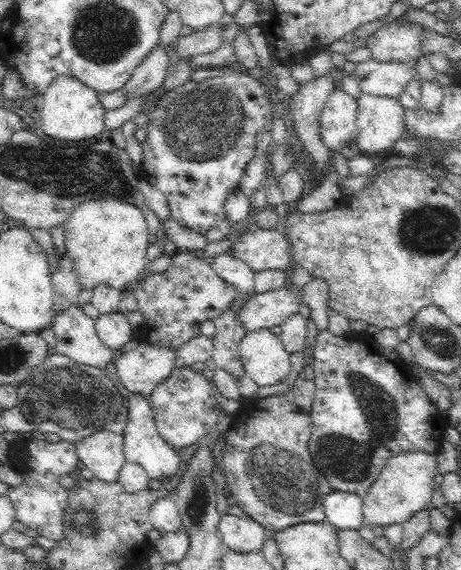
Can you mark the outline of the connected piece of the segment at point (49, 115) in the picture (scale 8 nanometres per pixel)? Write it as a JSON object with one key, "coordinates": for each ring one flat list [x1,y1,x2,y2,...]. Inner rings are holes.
{"coordinates":[[57,74,53,78,53,83,45,89,45,93,38,97,37,110,40,113,40,127,43,133,53,139,66,141,97,137,105,130,103,123,105,109,101,106,97,94,79,78,73,77,73,74]]}

